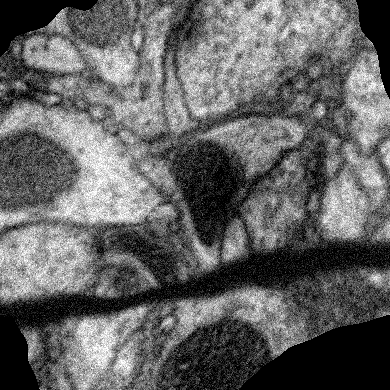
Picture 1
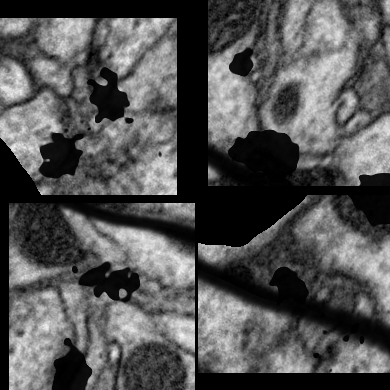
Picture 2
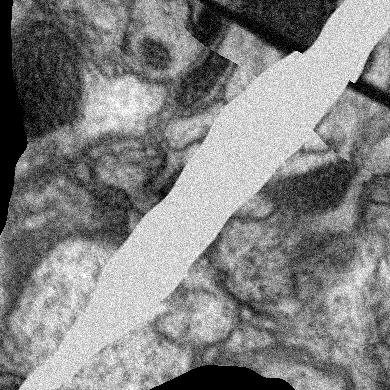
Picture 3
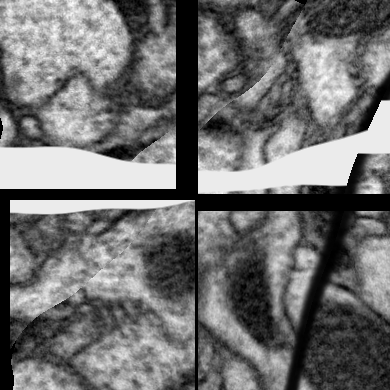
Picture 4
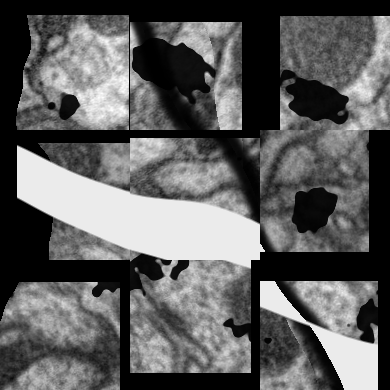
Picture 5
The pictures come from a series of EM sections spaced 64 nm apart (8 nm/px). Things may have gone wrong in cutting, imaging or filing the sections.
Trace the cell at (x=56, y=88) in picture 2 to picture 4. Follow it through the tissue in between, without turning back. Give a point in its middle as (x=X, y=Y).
(x=77, y=220)

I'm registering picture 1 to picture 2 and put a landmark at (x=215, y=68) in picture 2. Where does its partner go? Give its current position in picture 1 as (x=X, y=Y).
(x=202, y=311)

